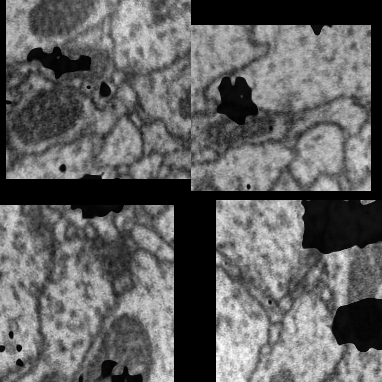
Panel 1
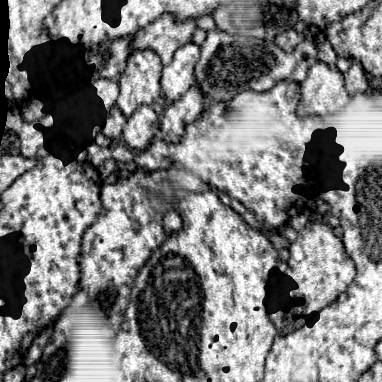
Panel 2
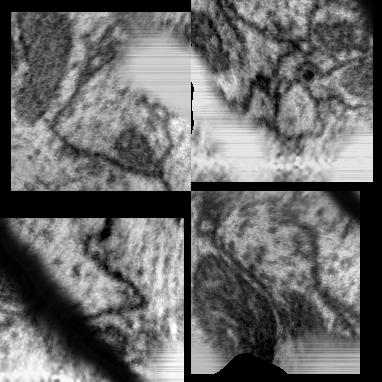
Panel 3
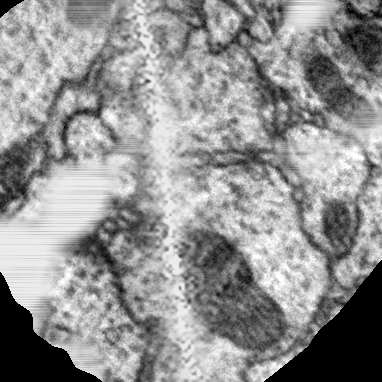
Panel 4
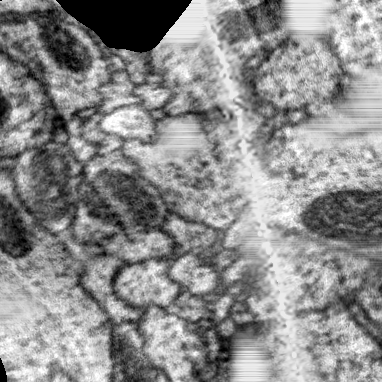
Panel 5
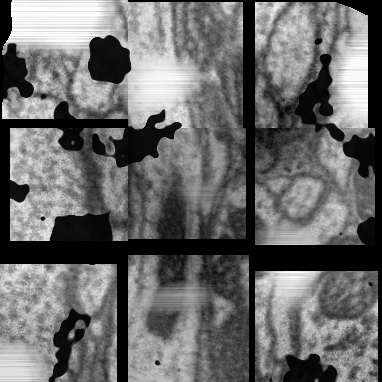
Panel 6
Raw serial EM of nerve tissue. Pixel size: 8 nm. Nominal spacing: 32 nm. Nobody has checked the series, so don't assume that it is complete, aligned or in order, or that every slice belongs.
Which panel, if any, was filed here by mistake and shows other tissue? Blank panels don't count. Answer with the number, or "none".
6

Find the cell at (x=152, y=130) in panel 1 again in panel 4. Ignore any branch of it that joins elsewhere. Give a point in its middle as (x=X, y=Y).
(x=248, y=0)

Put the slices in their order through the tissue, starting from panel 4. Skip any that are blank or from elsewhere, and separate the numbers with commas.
4, 5, 1, 3, 2

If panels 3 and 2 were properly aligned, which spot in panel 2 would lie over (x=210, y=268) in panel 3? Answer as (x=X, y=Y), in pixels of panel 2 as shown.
(x=175, y=262)

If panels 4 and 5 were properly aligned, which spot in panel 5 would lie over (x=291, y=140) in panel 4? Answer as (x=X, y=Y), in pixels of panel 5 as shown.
(x=266, y=93)

